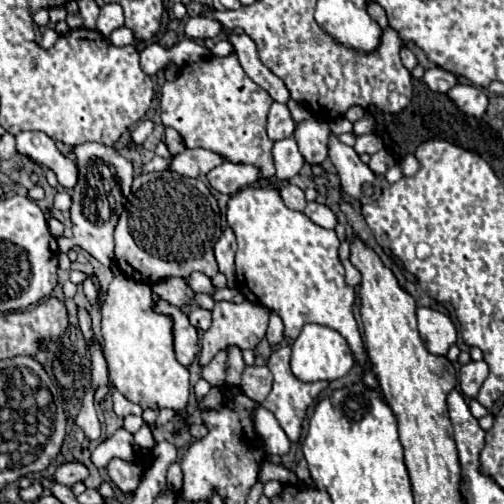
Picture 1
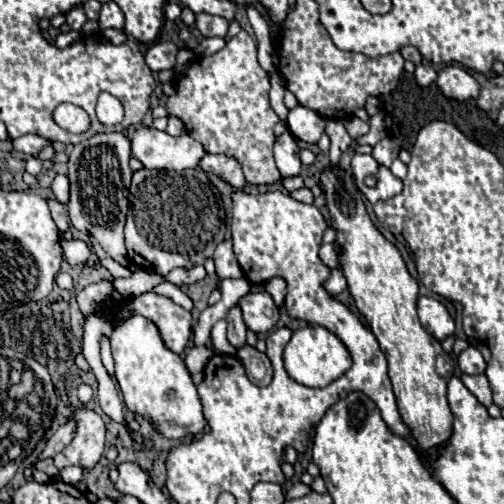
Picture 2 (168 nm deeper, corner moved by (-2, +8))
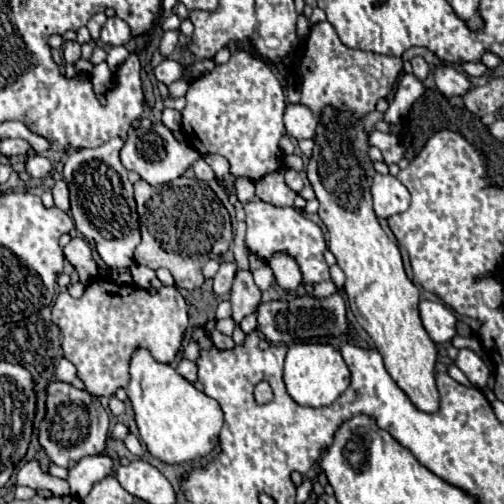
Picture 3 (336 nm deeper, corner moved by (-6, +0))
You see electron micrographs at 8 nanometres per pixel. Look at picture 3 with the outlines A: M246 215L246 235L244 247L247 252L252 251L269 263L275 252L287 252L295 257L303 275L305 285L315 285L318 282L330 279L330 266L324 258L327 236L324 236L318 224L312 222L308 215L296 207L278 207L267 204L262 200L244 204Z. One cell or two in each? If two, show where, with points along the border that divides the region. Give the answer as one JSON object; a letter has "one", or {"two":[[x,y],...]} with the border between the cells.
{"A":"one"}

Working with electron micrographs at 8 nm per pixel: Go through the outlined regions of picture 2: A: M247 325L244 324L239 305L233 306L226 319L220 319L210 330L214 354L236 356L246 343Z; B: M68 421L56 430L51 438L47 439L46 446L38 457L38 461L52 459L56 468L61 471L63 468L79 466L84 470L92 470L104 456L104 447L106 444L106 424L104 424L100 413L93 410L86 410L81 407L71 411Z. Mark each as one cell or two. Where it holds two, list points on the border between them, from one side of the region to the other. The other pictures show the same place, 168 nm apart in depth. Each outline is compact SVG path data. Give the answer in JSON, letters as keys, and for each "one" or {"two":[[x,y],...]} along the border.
{"A":{"two":[[226,319],[226,339],[237,350]]},"B":{"two":[[70,416],[76,422],[74,435],[66,446],[51,458]]}}

